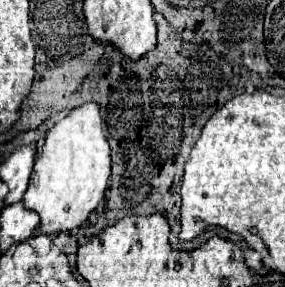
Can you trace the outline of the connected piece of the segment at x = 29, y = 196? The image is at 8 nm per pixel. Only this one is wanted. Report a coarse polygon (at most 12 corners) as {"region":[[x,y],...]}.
{"region":[[99,104],[47,132],[25,206],[37,232],[79,228],[111,156]]}

